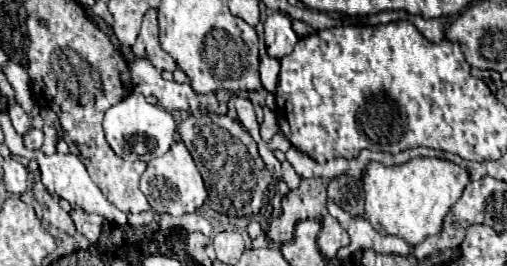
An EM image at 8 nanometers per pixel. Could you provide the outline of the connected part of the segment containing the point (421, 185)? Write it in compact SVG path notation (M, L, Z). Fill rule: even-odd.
M414 157L402 165L392 167L370 161L364 173L364 217L376 231L402 237L410 245L418 245L426 237L436 235L442 229L444 215L470 183L466 169L436 157Z

